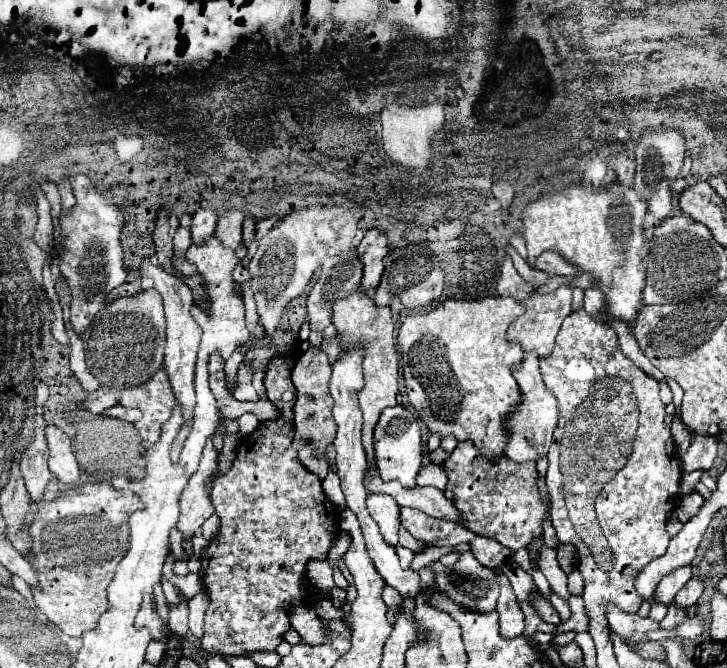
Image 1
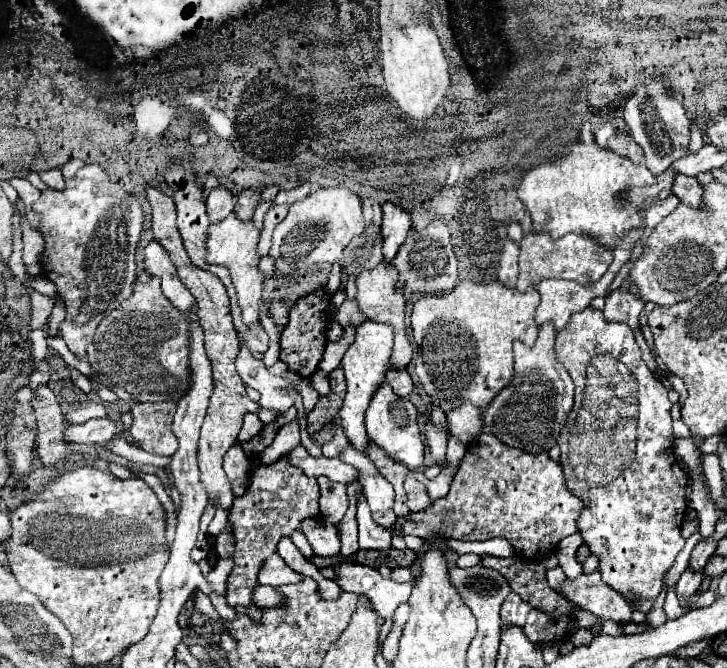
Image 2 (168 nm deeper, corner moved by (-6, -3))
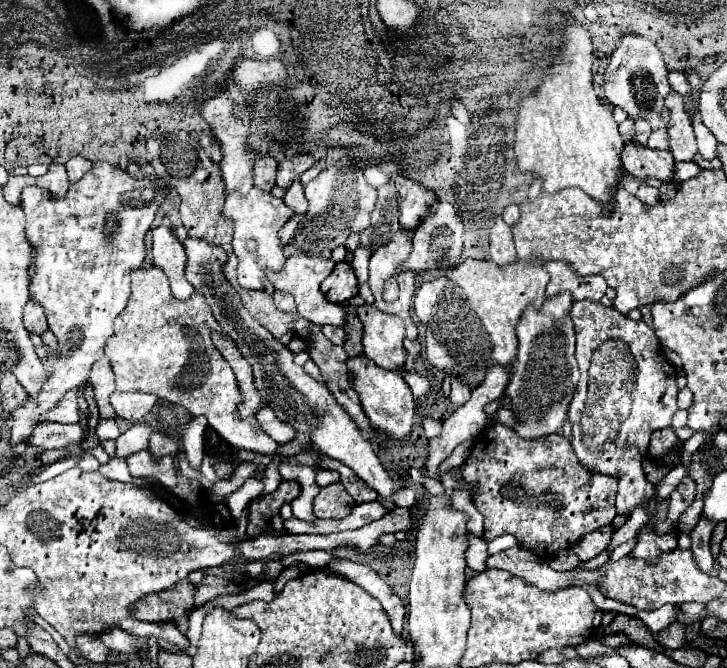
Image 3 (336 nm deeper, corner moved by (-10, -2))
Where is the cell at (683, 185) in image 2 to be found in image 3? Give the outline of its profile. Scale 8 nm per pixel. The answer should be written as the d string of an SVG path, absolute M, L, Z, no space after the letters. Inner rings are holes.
M626 142L620 158L624 170L638 180L658 178L662 182L672 182L674 158L668 150L650 150L640 142Z

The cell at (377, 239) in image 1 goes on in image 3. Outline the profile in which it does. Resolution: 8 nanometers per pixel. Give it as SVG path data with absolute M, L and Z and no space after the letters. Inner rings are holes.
M402 174L396 176L396 190L398 190L400 226L402 228L416 228L420 214L426 212L428 202L436 200L436 194L430 188L426 188L426 186L422 186Z

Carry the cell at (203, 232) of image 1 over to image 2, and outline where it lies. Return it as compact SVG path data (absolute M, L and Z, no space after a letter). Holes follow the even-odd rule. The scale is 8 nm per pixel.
M226 187L212 189L206 197L206 211L208 211L210 223L216 225L222 219L226 219L232 213L234 205L236 205L236 199L232 197L232 193Z

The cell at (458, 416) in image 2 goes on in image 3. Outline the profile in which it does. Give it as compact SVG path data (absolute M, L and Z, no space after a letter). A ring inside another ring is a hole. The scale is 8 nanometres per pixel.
M454 376L454 378L452 378L450 404L448 404L448 410L444 412L444 416L448 418L448 416L456 410L456 406L462 406L462 404L468 400L468 396L470 396L470 388L462 382L462 378L460 378L460 376Z

